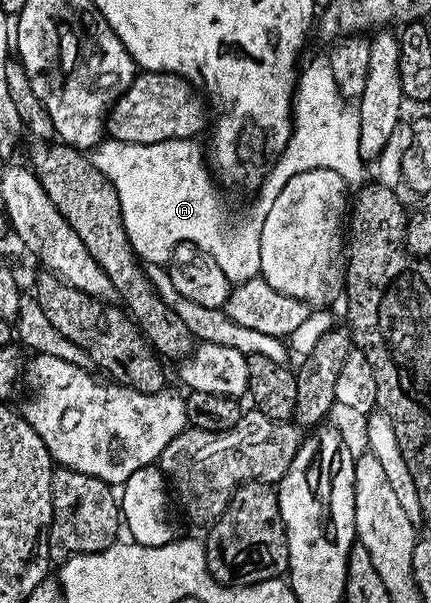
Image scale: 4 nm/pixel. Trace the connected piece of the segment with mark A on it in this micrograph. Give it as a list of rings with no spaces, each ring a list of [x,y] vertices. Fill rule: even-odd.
[[[324,58],[312,61],[305,72],[303,69],[294,98],[294,127],[288,146],[267,169],[259,185],[260,197],[253,202],[252,209],[241,220],[235,220],[228,213],[219,190],[212,185],[214,176],[206,163],[205,149],[203,152],[196,143],[195,139],[190,139],[167,140],[153,144],[127,144],[108,138],[91,149],[92,165],[114,186],[128,241],[145,265],[167,265],[172,259],[172,252],[179,244],[192,244],[201,252],[210,254],[210,258],[214,258],[214,262],[222,266],[222,274],[226,274],[228,280],[239,284],[255,280],[260,276],[260,235],[264,219],[266,214],[270,214],[270,206],[274,206],[274,198],[282,194],[282,186],[286,186],[286,182],[290,182],[294,174],[302,174],[315,168],[329,168],[334,170],[334,174],[342,174],[342,178],[349,186],[359,185],[365,179],[363,176],[366,164],[360,159],[360,113],[355,107],[349,106],[341,96],[338,82],[334,78],[334,70]]]

